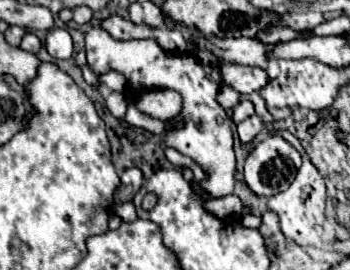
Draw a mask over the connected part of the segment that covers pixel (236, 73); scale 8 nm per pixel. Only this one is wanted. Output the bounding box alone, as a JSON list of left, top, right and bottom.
[221,64,271,94]

